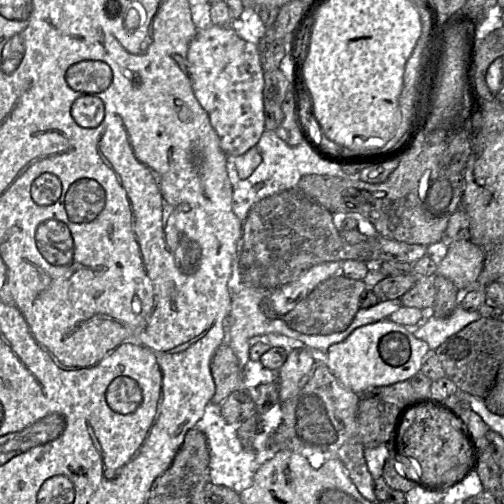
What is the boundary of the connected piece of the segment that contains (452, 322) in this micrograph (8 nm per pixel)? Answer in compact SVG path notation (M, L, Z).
M457 306L446 318L429 317L427 322L413 335L425 341L431 351L435 351L447 338L480 318L481 316L477 311L468 312Z

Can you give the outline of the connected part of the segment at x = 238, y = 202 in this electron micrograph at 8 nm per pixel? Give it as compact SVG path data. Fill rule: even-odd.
M233 158L227 159L227 173L233 188L233 211L244 222L251 208L259 202L257 195L262 192L260 188L264 183L258 183L259 180L249 181L248 178L240 179Z

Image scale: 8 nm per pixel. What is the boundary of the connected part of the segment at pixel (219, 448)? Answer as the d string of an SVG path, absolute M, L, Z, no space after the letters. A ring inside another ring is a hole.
M210 401L205 408L203 417L194 426L207 437L210 451L210 482L227 486L237 493L250 487L258 468L275 455L271 448L271 436L282 423L282 420L283 414L280 403L272 406L266 413L259 413L258 432L255 439L252 444L243 444L237 435L237 430L242 423L227 423L221 414L221 405L213 404Z

